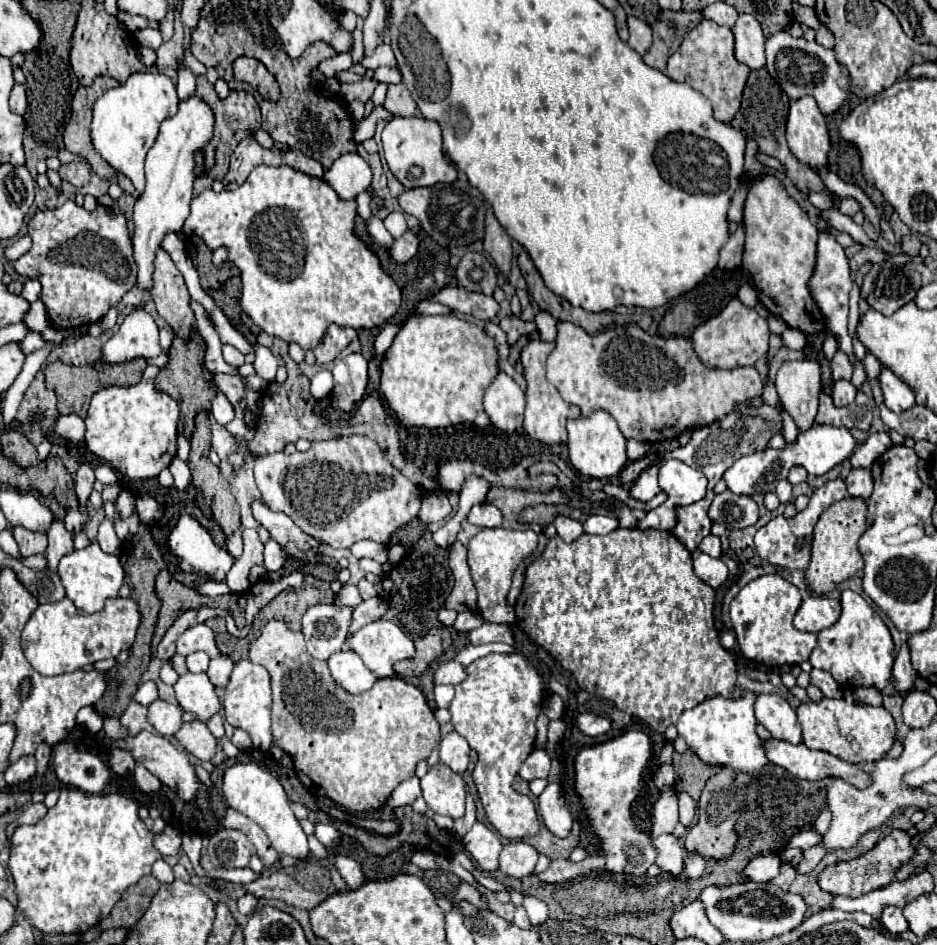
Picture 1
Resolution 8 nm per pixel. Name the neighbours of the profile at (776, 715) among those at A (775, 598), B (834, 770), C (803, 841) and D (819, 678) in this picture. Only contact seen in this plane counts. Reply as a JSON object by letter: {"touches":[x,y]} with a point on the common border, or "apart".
{"A":"apart","B":{"touches":[786,740]},"C":"apart","D":"apart"}

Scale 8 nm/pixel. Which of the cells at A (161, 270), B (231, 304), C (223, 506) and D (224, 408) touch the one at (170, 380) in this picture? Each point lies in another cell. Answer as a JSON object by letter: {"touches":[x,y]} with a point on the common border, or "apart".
{"A":{"touches":[184,338]},"B":"apart","C":{"touches":[194,420]},"D":{"touches":[211,403]}}

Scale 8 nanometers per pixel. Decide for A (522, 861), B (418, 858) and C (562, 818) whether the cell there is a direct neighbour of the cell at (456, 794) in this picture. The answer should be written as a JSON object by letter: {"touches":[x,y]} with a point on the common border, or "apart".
{"A":"apart","B":"apart","C":"apart"}

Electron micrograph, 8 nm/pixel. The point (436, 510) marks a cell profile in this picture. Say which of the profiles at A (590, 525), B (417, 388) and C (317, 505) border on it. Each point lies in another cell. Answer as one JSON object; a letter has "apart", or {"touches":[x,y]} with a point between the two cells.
{"A":"apart","B":"apart","C":{"touches":[420,505]}}

